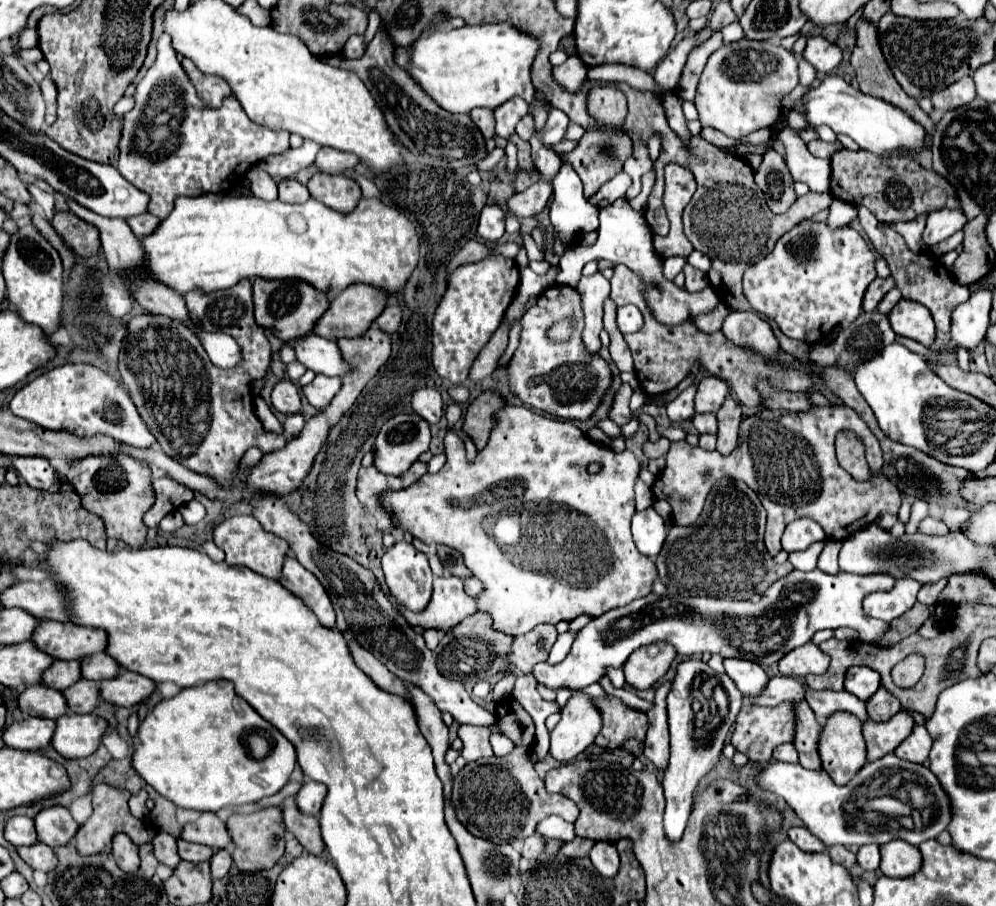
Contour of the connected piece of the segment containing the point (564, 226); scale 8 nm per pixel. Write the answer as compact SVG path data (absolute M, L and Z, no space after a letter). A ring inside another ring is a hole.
M567 161L561 163L561 169L553 179L553 201L549 215L563 249L573 247L577 233L597 231L599 227L599 209L585 199L581 179Z

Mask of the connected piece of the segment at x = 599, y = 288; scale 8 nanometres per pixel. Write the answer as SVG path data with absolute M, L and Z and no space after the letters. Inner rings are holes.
M593 273L589 277L581 277L577 291L581 291L581 303L585 311L585 347L597 353L601 347L599 333L603 329L603 303L609 297L609 281L601 273Z

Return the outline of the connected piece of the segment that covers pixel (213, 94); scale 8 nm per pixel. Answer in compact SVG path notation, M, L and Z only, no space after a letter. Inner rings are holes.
M181 59L181 65L185 67L189 79L193 79L193 85L197 87L197 93L201 95L203 103L209 107L219 107L221 99L225 95L231 93L231 87L225 79L217 77L217 75L205 75L203 71L199 71L191 59Z

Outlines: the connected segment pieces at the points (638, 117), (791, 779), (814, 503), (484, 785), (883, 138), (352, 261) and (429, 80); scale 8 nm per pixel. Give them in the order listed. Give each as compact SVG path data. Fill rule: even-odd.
M619 83L619 89L625 93L627 107L629 107L629 113L623 125L625 135L629 135L633 143L647 141L651 135L659 135L661 155L657 159L657 165L677 163L693 173L697 181L697 191L683 211L685 235L697 251L709 255L711 269L707 277L711 281L711 287L717 291L719 299L735 311L749 311L749 303L741 291L741 277L743 277L745 267L749 263L759 261L765 255L765 251L773 249L779 235L787 233L797 221L805 217L813 217L825 207L829 207L829 203L833 201L833 195L829 191L823 191L823 193L809 191L807 195L797 197L797 201L789 207L787 215L775 215L767 211L763 191L757 187L753 179L753 169L741 157L727 155L719 147L705 143L705 139L701 137L691 137L689 145L685 145L679 139L679 135L673 133L671 127L667 125L665 111L655 109L655 107L661 107L661 101L657 95L647 93L647 91L637 91L625 83Z
M891 753L891 755L885 755L885 757L879 759L879 761L865 763L865 765L861 767L861 771L859 771L847 785L843 785L843 787L835 785L835 783L831 781L831 777L829 777L823 769L811 771L811 769L801 767L799 763L793 765L793 763L781 763L781 761L769 763L769 765L761 771L761 775L757 777L757 781L759 781L759 785L761 785L763 789L773 791L775 795L783 797L783 799L787 801L787 805L797 813L797 817L805 823L805 827L807 827L809 831L813 831L813 835L819 837L825 845L845 845L845 847L851 847L851 845L857 845L857 847L859 847L859 845L867 845L867 843L883 845L883 843L887 843L887 841L891 841L891 839L905 839L905 841L911 843L911 845L919 845L919 843L923 843L923 841L935 839L943 829L947 829L947 825L951 823L951 817L953 817L951 799L949 799L949 795L945 793L945 789L941 787L941 783L937 781L937 777L931 773L931 769L927 769L927 767L923 767L923 765L915 765L915 763L903 761L903 759L895 757L893 753ZM885 767L901 767L901 769L909 769L909 771L915 771L915 773L919 773L921 777L925 777L927 785L933 789L935 803L937 803L937 807L939 807L937 819L933 819L927 829L923 829L923 831L891 829L891 831L875 833L875 831L857 831L857 827L847 827L847 819L845 819L845 809L843 809L843 805L847 803L851 791L853 791L857 785L861 785L861 783L873 779L873 775L875 775L877 771L881 771L881 769L885 769Z
M815 405L809 411L779 411L761 409L743 419L739 443L729 455L691 447L687 441L671 443L667 453L667 467L661 475L659 495L673 507L673 521L677 525L691 525L703 511L703 503L711 487L721 479L745 481L761 499L767 511L765 545L775 557L781 551L781 535L787 523L809 517L817 521L829 539L847 539L861 527L875 523L883 513L897 515L901 507L899 489L881 475L881 447L867 423L849 405ZM841 429L851 429L861 435L865 443L867 463L875 477L867 483L855 481L835 457L835 435ZM677 501L680 508L677 509Z
M505 699L503 703L499 703L497 715L501 715L501 733L509 733L511 741L515 741L517 747L513 753L501 759L479 759L467 763L461 773L455 775L453 805L459 821L473 835L489 839L493 843L507 843L509 839L529 837L535 831L537 823L551 813L561 815L569 823L575 823L579 817L577 803L561 793L549 793L533 769L533 761L529 759L529 751L535 739L533 719L521 709L515 699Z
M827 75L819 87L809 89L805 99L801 99L795 109L805 109L809 125L829 125L835 133L849 135L861 149L867 149L883 159L917 157L929 149L927 133L921 123L917 123L903 109L847 85L839 75Z
M205 193L205 195L197 195L197 197L177 197L175 199L175 207L169 213L169 217L165 217L157 229L145 237L141 237L141 245L145 251L145 267L141 267L141 271L151 277L153 281L159 281L163 285L167 285L169 289L177 291L179 295L185 295L189 291L201 291L201 293L213 293L217 289L231 289L235 287L241 279L301 279L305 283L309 283L311 287L323 291L323 293L335 293L335 291L343 291L343 287L349 287L351 283L365 283L371 287L377 287L381 291L385 291L389 297L397 295L403 291L409 275L413 273L413 269L419 263L419 235L413 227L413 223L401 215L397 209L383 205L377 199L361 199L359 205L355 207L353 213L349 215L341 215L329 207L325 207L323 203L315 201L313 197L309 201L305 201L303 205L289 205L289 203L281 203L281 201L263 201L257 197L233 197L231 193Z
M509 23L463 25L461 29L435 29L421 35L409 47L397 47L395 63L445 111L469 113L475 107L495 109L513 95L521 95L531 105L535 101L535 89L529 71L537 49L537 39L519 33Z

